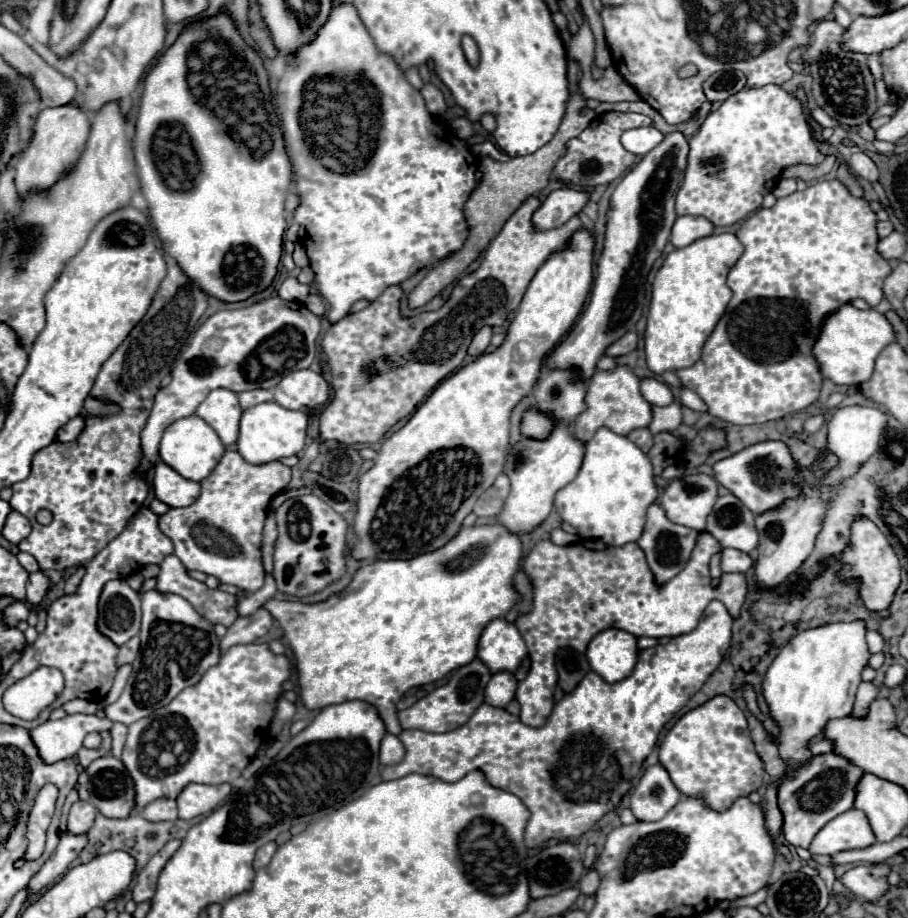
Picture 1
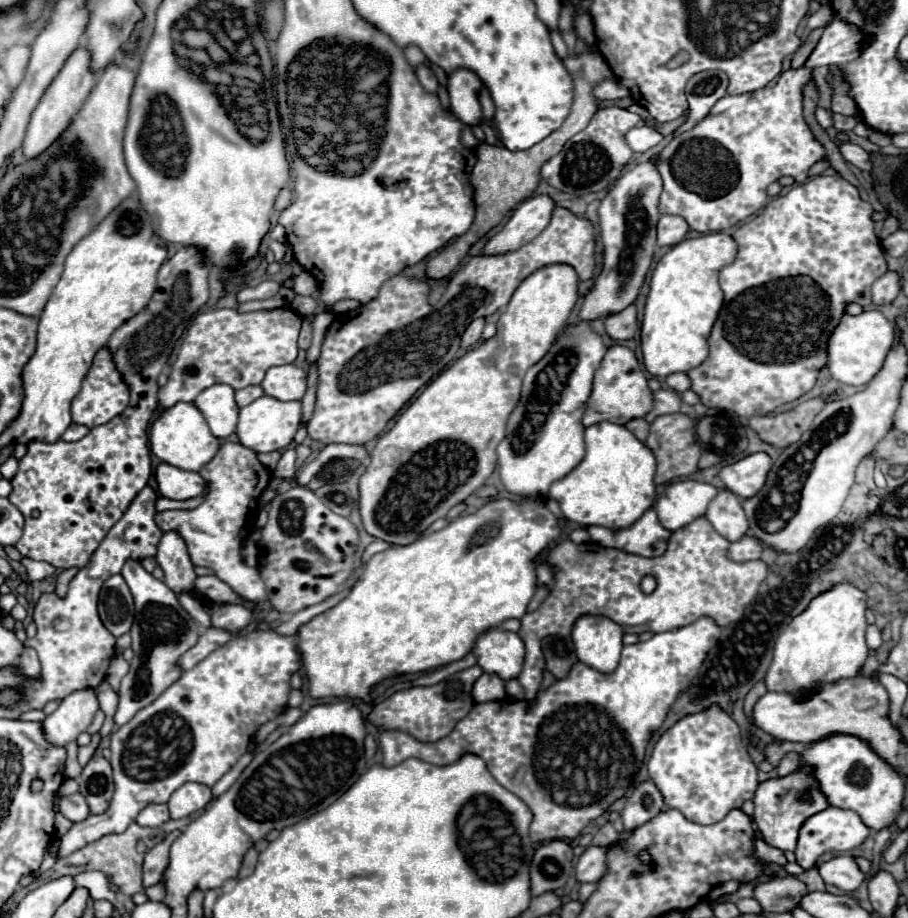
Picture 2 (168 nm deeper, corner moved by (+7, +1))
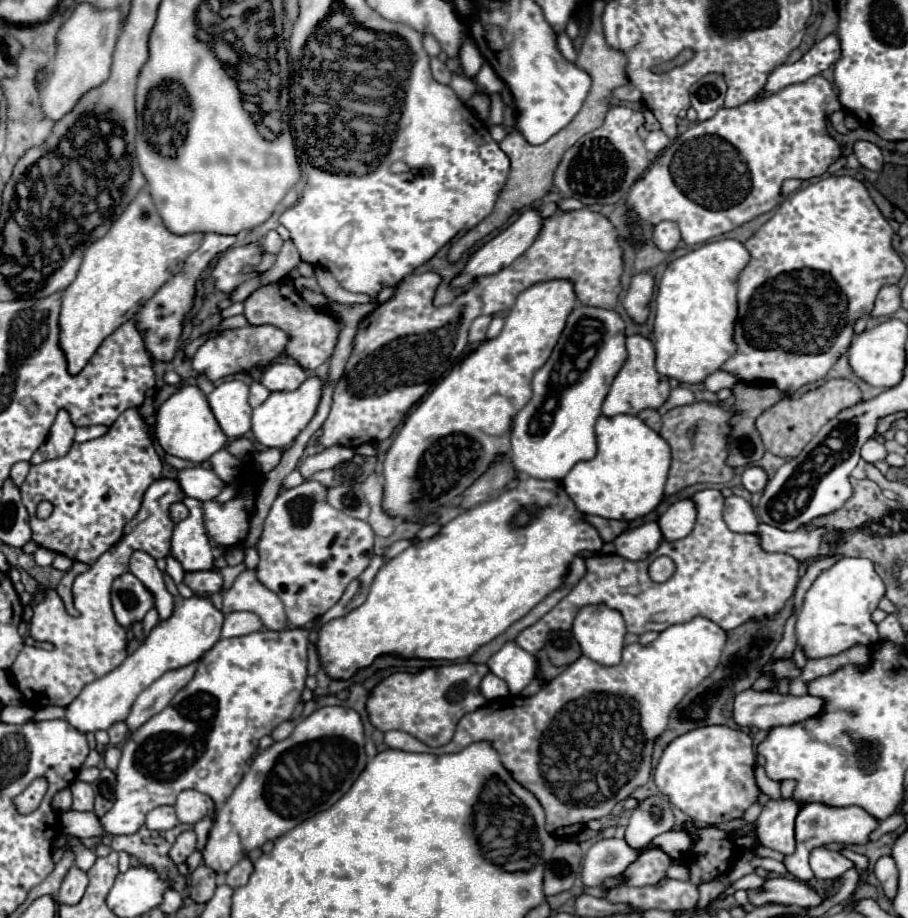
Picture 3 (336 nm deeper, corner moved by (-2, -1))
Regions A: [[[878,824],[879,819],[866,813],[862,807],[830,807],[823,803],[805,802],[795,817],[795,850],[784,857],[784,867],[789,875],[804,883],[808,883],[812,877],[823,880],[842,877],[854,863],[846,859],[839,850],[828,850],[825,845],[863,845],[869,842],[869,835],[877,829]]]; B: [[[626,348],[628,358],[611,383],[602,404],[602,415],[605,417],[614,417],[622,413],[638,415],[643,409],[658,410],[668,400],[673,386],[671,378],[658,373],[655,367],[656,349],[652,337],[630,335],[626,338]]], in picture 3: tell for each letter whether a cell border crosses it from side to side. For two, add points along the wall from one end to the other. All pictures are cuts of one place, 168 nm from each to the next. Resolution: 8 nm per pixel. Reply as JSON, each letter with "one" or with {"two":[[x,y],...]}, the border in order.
{"A":{"two":[[824,846],[816,846],[809,853],[808,863],[814,876]]},"B":"one"}

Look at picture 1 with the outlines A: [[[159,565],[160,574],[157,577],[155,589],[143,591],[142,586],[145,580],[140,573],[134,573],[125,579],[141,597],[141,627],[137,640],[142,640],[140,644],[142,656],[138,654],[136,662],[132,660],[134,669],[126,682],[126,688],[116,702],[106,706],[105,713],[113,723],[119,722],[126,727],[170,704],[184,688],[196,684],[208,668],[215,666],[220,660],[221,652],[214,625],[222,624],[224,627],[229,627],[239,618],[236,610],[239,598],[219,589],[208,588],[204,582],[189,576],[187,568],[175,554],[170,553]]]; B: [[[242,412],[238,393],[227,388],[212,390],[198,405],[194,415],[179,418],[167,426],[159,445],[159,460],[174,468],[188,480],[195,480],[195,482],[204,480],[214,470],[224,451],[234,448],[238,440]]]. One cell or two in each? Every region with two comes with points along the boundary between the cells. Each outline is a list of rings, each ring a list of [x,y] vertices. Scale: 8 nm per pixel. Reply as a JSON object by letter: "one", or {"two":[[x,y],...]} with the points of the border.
{"A":{"two":[[154,589],[181,595],[213,625]]},"B":{"two":[[194,413],[199,415],[214,430],[219,440],[227,448]]}}

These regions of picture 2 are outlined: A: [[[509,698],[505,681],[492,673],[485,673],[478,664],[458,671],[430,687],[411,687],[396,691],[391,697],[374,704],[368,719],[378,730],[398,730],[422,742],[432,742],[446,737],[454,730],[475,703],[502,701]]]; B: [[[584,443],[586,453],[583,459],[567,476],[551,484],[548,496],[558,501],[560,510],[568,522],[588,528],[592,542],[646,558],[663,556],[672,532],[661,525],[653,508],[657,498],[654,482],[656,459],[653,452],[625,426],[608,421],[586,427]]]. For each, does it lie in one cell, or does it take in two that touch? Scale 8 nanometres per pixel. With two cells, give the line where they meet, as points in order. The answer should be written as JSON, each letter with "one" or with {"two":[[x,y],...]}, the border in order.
{"A":{"two":[[483,671],[473,683],[471,689],[472,698],[476,702]]},"B":{"two":[[652,507],[648,508],[625,528],[610,530],[600,525],[591,525],[588,528]]}}

